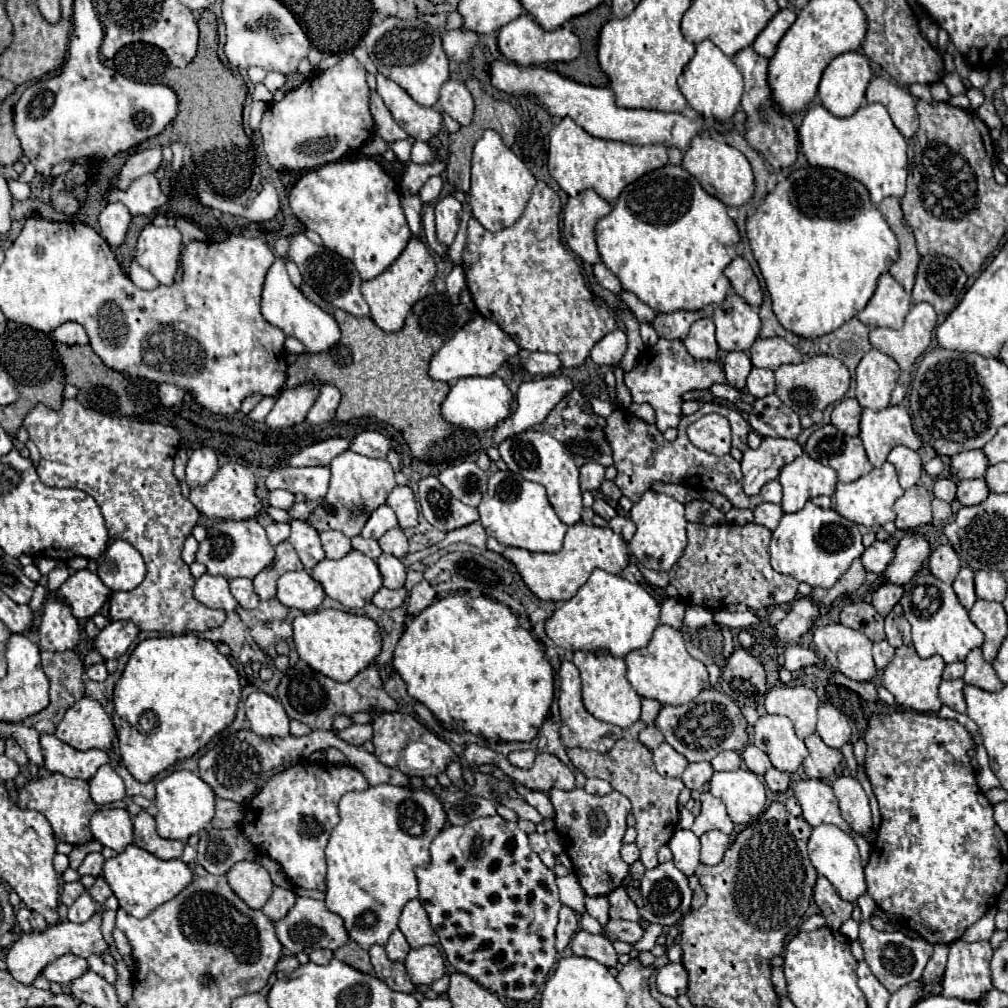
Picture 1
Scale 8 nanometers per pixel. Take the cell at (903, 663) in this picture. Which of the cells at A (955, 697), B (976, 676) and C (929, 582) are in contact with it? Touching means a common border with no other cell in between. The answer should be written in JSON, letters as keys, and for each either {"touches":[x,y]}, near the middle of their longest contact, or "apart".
{"A":{"touches":[938,695]},"B":"apart","C":{"touches":[927,657]}}

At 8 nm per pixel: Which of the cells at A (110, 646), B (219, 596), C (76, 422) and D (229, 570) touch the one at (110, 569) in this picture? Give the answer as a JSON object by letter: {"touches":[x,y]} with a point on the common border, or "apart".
{"A":"apart","B":"apart","C":{"touches":[141,557]},"D":"apart"}

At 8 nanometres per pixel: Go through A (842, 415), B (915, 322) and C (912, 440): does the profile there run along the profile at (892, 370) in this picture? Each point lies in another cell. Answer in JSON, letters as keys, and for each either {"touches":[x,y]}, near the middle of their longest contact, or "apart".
{"A":{"touches":[859,403]},"B":{"touches":[897,365]},"C":{"touches":[877,410]}}

